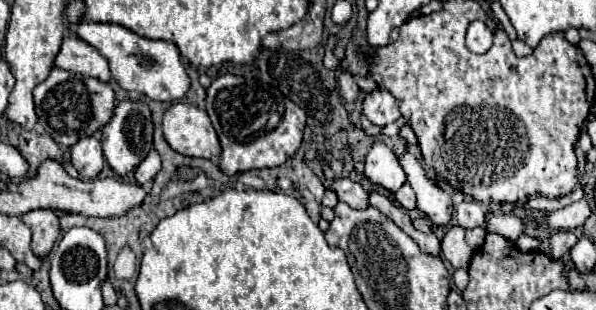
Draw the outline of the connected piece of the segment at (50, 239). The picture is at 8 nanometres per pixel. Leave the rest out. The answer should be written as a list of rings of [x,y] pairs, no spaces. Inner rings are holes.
[[[35,209],[21,215],[21,221],[33,231],[33,253],[39,259],[47,257],[59,237],[59,217],[49,209]]]

